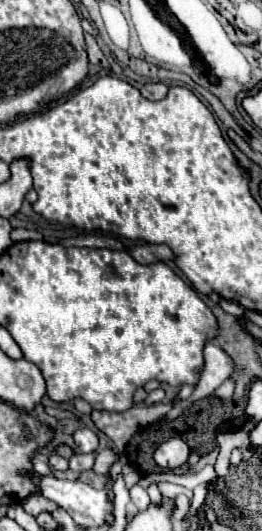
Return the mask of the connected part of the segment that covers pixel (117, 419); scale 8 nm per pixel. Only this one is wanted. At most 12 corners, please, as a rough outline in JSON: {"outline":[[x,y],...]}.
{"outline":[[174,403],[92,411],[94,425],[122,453],[130,437],[164,417]]}

